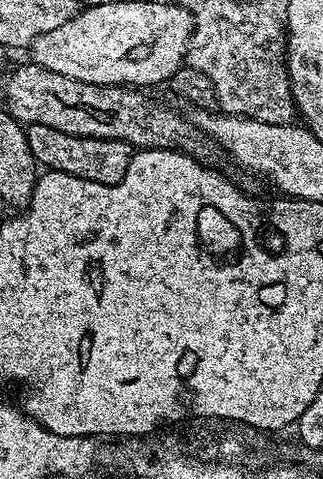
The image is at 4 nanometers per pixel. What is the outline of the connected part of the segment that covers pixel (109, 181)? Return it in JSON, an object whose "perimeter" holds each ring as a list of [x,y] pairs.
{"perimeter":[[[30,123],[27,124],[26,130],[30,153],[36,158],[41,168],[61,171],[102,185],[114,185],[122,181],[122,177],[126,177],[126,169],[130,169],[134,149],[129,143],[123,143],[117,139],[95,139],[62,133],[58,129],[50,129],[50,125]]]}

